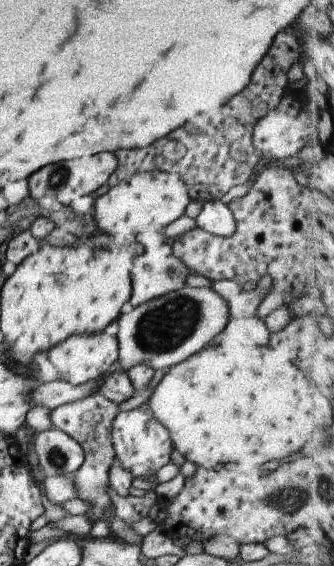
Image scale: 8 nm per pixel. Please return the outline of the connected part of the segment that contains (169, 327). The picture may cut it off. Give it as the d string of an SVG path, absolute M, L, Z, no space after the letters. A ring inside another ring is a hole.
M185 285L137 305L128 314L118 316L118 331L115 336L118 344L118 359L115 364L125 372L133 365L145 365L153 370L166 370L201 350L217 332L223 330L228 320L226 300L221 298L209 285L203 287Z

